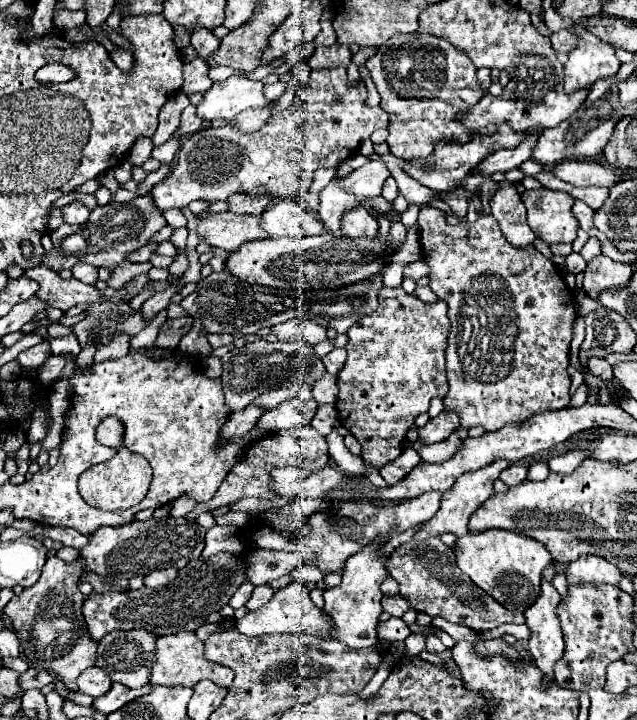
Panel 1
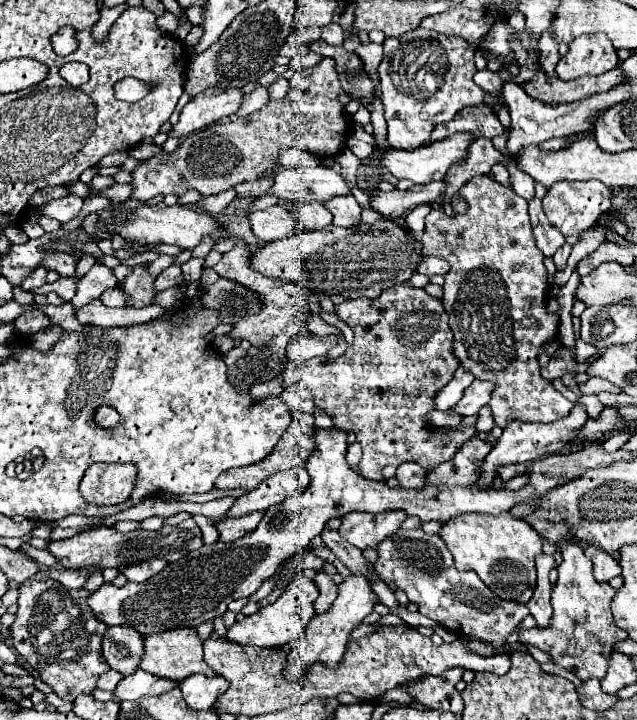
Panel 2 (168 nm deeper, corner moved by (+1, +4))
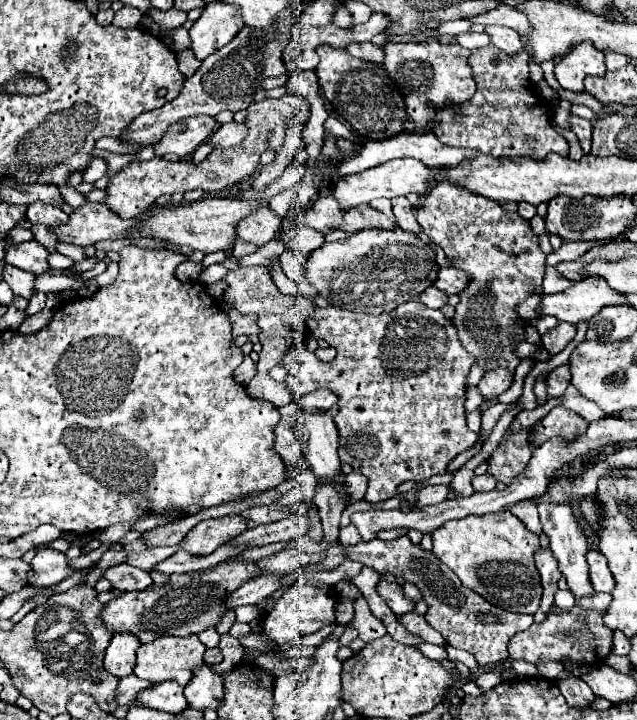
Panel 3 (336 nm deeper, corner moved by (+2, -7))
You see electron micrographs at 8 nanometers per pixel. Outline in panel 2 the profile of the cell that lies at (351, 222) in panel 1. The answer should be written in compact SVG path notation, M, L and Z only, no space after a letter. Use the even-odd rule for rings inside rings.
M336 196L324 204L332 212L332 224L336 226L354 226L360 222L360 206L354 200L354 196Z

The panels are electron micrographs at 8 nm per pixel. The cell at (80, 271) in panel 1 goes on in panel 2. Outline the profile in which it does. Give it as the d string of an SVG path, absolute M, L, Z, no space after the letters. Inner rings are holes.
M56 252L56 254L52 254L52 256L46 256L42 266L44 266L44 268L48 268L48 270L54 270L54 272L58 272L60 276L74 276L76 260L74 260L70 254Z

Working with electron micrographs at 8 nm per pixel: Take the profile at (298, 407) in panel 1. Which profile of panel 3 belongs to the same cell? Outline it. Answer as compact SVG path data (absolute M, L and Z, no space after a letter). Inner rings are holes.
M319 389L319 391L313 391L309 395L303 395L299 397L299 405L305 413L311 413L311 415L317 415L317 413L323 413L327 411L329 407L333 407L337 403L335 399L335 393L327 391L327 389Z

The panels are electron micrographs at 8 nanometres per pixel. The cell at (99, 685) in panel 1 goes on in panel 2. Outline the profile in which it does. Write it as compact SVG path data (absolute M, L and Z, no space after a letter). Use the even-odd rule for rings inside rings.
M108 670L104 676L100 676L100 680L98 680L98 688L100 688L100 690L114 690L116 684L118 684L122 678L124 678L124 676L120 676L120 672L116 672L116 670Z

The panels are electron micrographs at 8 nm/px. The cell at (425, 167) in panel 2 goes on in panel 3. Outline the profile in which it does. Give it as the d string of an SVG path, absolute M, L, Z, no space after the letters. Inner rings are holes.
M395 159L395 161L387 161L383 165L377 165L373 169L365 169L361 173L341 177L335 183L333 197L339 201L339 205L343 209L351 209L357 205L367 205L379 197L393 199L393 197L407 195L407 193L425 195L431 189L431 185L433 185L433 169L431 167L427 167L425 163L421 163L417 159Z

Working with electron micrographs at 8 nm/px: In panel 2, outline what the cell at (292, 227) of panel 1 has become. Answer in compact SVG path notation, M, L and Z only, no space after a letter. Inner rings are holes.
M280 204L270 206L266 210L254 210L254 212L250 212L248 218L252 224L252 232L264 242L280 240L280 238L294 234L296 222L294 222L292 214Z

